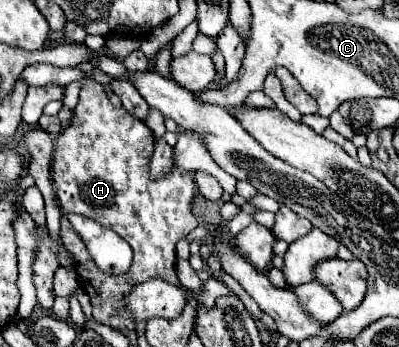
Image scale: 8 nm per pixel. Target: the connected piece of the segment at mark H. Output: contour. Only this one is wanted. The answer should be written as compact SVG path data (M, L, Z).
M83 79L79 103L73 109L71 125L59 133L53 151L53 179L57 199L63 213L79 213L97 221L99 225L121 235L133 249L131 269L123 275L103 273L91 257L73 255L81 289L89 295L93 305L93 319L109 325L109 315L125 309L123 295L137 283L153 277L171 285L179 285L175 263L175 245L181 237L198 226L191 213L191 199L197 193L193 172L175 167L171 175L153 179L149 161L153 155L153 135L141 119L127 113L123 107L113 107L103 85Z

